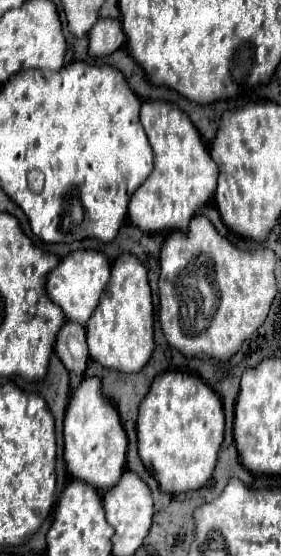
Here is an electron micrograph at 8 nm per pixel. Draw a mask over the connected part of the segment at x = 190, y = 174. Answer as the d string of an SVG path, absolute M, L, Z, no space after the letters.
M145 101L139 119L153 147L155 167L129 201L129 221L145 233L187 229L197 207L205 205L215 193L217 165L211 161L191 119L175 103Z

